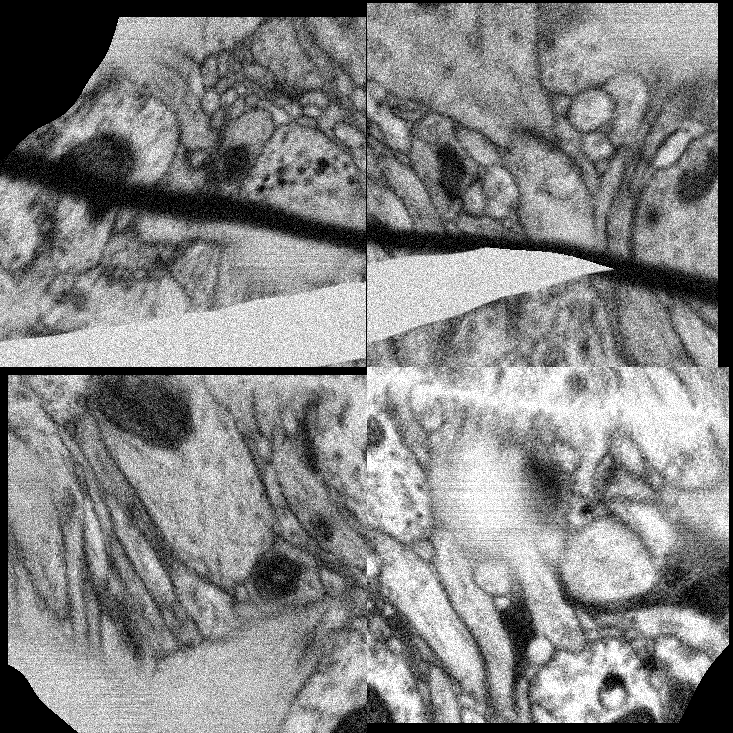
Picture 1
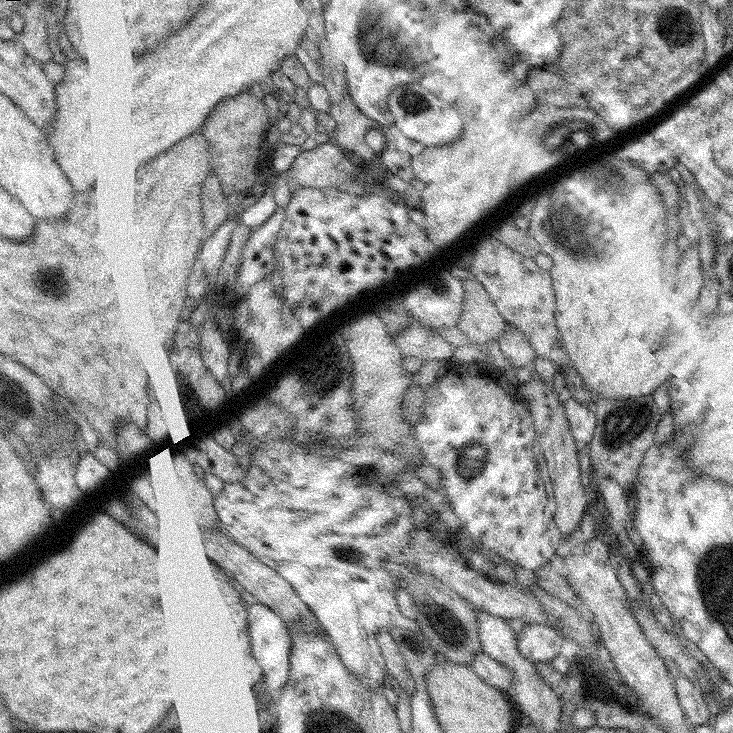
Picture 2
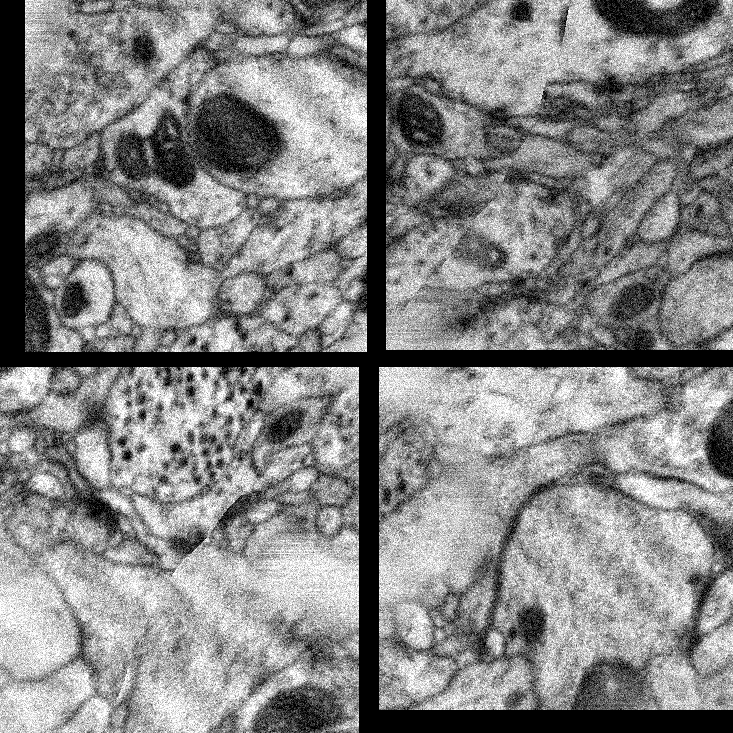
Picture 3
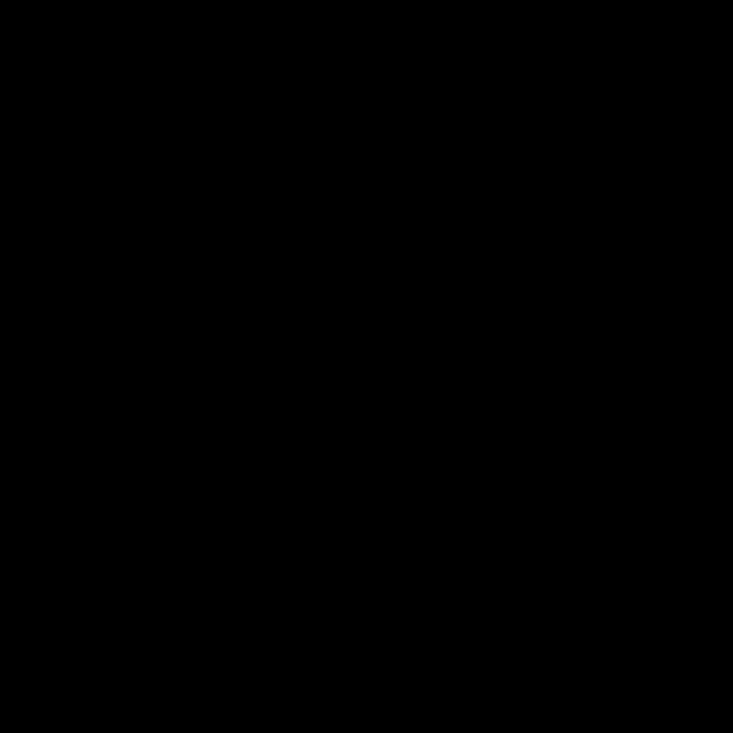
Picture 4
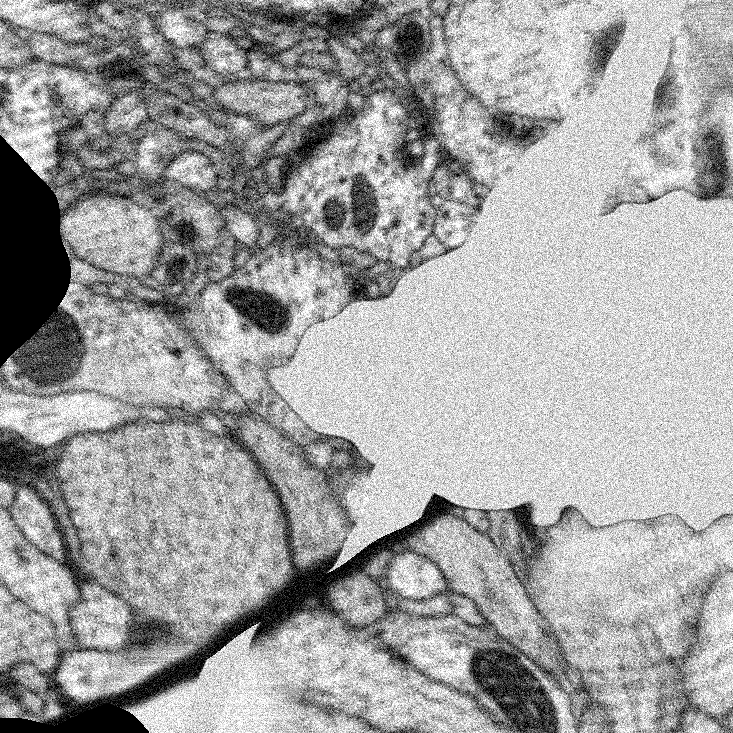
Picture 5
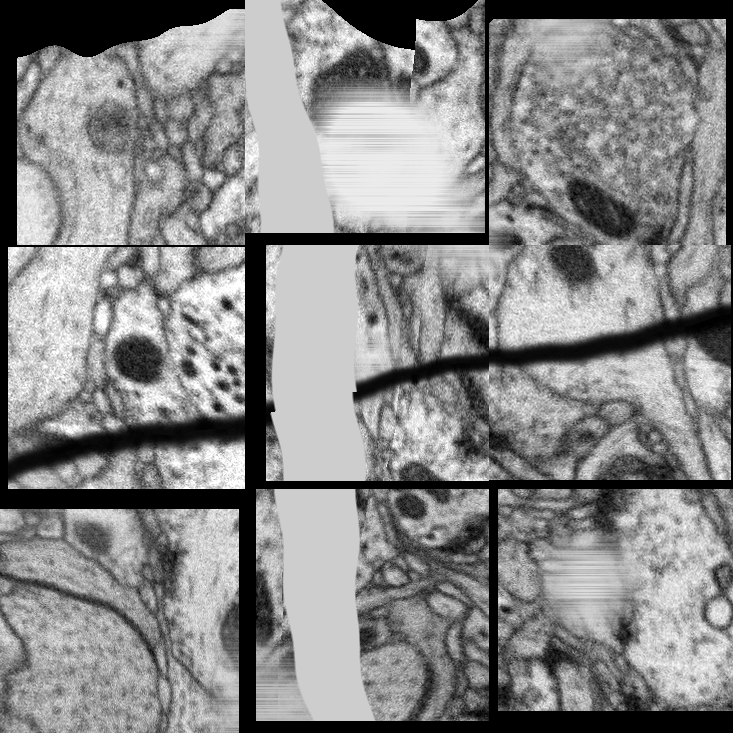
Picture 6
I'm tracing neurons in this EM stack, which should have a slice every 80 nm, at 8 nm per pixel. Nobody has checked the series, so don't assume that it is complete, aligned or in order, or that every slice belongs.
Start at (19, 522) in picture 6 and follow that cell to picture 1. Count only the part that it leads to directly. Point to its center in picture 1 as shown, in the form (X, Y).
(590, 113)

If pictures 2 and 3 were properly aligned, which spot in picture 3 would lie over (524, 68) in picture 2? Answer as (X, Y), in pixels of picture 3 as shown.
(57, 168)

